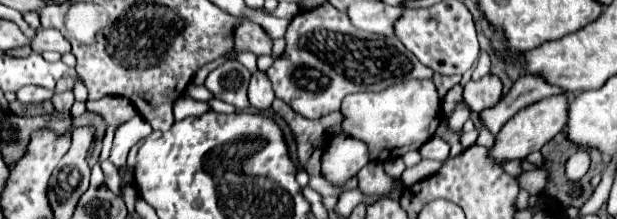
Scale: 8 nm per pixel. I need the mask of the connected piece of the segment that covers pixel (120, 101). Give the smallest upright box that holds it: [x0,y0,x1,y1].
[87,98,137,162]

